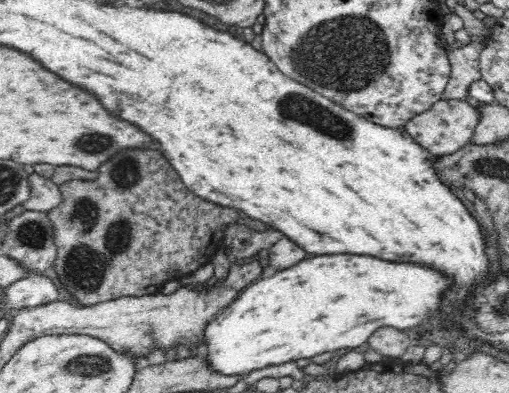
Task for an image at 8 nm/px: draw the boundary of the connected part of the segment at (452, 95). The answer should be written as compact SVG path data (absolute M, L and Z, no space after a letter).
M475 42L447 53L451 63L451 74L442 99L469 99L469 85L482 80L479 68L482 49L483 44Z

